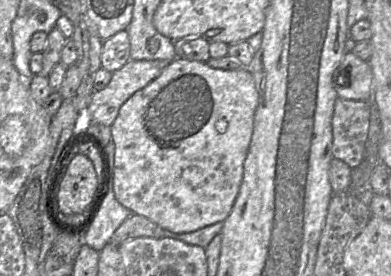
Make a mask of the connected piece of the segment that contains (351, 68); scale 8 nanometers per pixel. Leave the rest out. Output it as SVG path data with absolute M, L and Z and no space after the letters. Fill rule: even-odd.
M352 51L345 52L335 70L337 96L348 100L369 101L372 98L372 82L373 73L368 61L360 59ZM340 78L344 79L345 85L342 86Z

